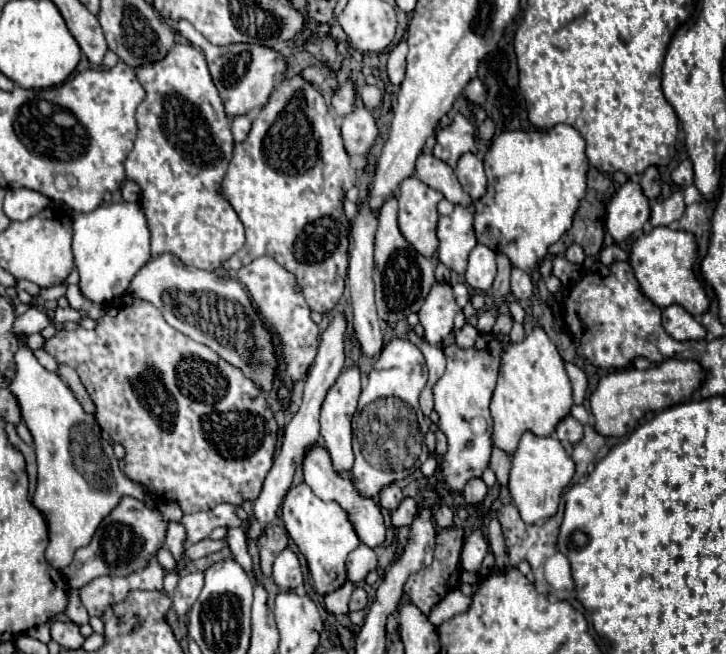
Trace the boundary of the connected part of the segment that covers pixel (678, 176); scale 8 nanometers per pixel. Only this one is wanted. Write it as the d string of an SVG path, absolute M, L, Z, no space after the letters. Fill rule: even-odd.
M689 159L681 161L681 165L671 173L671 179L673 179L673 183L679 185L679 187L691 185L691 183L693 183L693 165L691 165L691 161L689 161Z

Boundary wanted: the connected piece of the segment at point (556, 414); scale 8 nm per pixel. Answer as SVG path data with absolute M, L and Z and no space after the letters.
M535 327L531 335L527 335L521 343L507 343L507 351L503 353L503 367L499 373L497 387L491 399L491 417L493 417L493 447L513 455L517 451L519 439L525 431L531 431L539 437L549 437L555 433L559 421L563 421L573 407L571 383L563 365L563 359L557 353L557 347L549 341L547 333L541 327Z

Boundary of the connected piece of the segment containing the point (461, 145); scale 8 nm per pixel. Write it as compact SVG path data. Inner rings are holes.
M455 115L453 123L449 127L443 127L437 131L437 143L435 143L435 157L441 159L443 163L447 163L449 167L455 167L457 159L465 153L465 151L471 151L475 153L475 141L473 141L473 123L465 117L465 115Z

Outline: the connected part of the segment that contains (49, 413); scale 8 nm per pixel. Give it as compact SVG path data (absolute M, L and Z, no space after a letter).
M29 347L17 351L15 363L17 375L9 389L17 397L23 421L35 439L39 467L33 505L45 515L51 531L45 557L61 571L71 563L73 553L91 541L103 517L113 511L121 497L129 495L143 503L155 503L155 497L123 475L113 447L101 437L95 417L83 411L59 375L49 373Z

